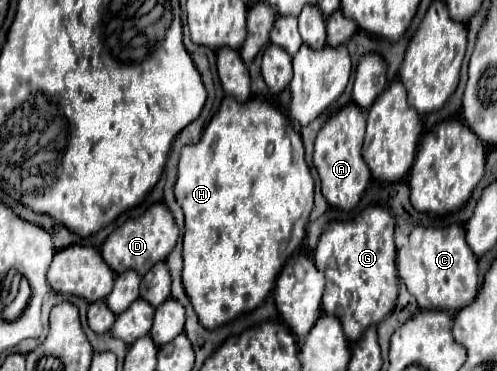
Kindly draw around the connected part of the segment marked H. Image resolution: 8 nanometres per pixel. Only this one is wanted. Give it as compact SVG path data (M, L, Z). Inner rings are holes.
M226 97L222 101L218 113L212 117L208 127L204 129L202 139L196 145L186 145L182 149L180 163L178 163L178 181L176 181L174 193L176 193L176 201L180 203L180 207L184 211L184 227L186 227L184 229L184 251L182 251L182 257L184 257L182 285L184 285L186 295L198 315L200 325L206 329L216 329L216 327L236 319L238 315L250 313L256 307L260 307L266 301L268 293L272 291L284 261L288 261L288 257L294 255L296 249L302 245L304 235L306 235L306 223L308 223L308 217L314 207L314 179L304 161L304 147L302 147L300 133L294 131L288 117L278 107L274 107L262 99L248 99L244 103L238 103L234 97Z

